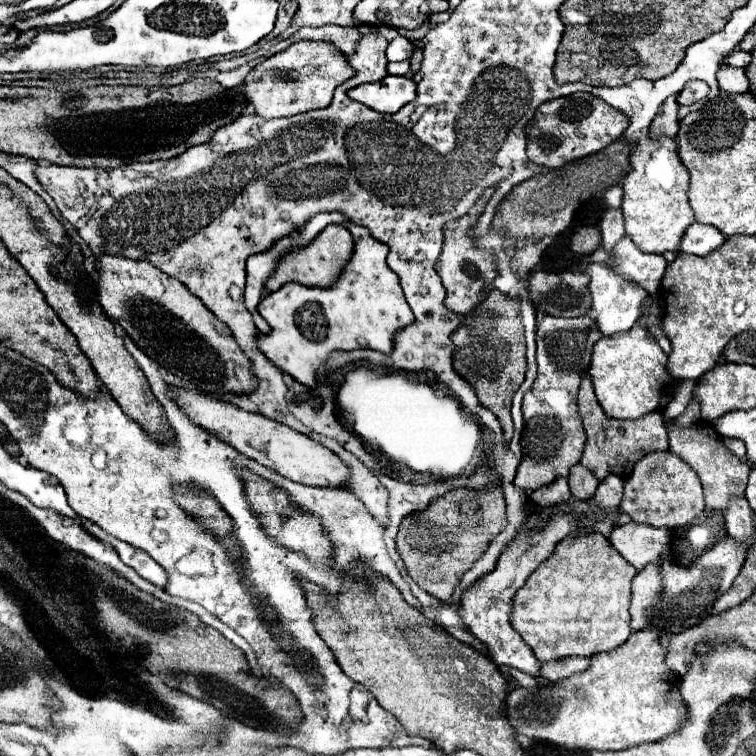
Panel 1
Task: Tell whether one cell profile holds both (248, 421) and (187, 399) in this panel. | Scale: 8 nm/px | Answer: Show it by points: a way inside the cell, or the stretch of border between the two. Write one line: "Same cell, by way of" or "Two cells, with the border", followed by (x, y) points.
Same cell, by way of (218, 416)

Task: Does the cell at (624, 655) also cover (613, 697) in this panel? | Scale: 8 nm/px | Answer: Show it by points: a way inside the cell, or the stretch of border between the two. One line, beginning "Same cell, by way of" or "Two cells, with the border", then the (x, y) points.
Same cell, by way of (617, 692)

